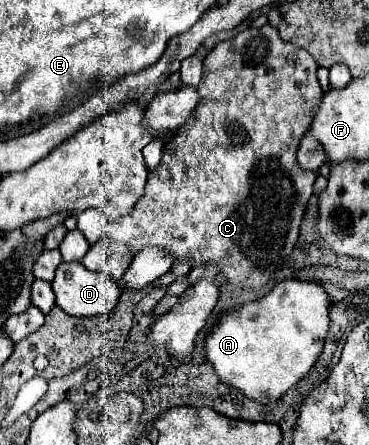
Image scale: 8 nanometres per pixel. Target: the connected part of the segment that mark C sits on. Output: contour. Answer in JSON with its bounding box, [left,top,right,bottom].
[111,25,321,289]

